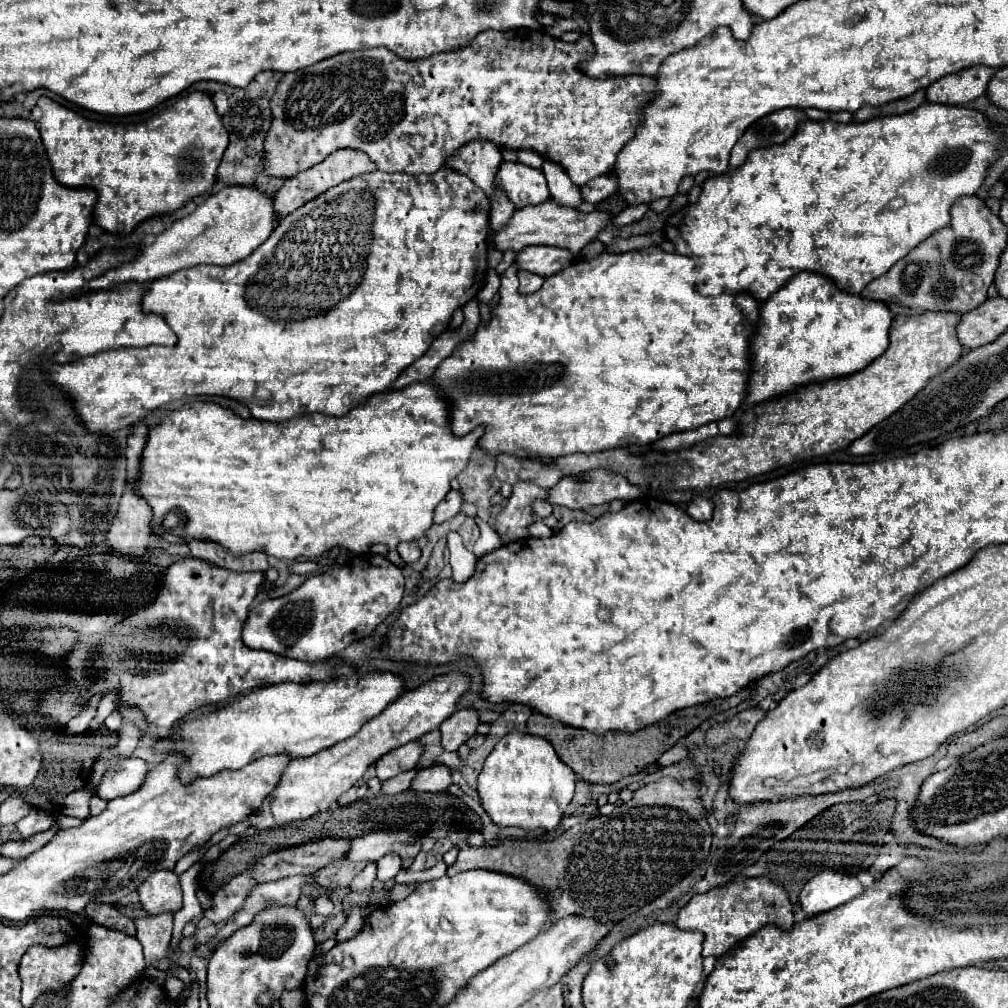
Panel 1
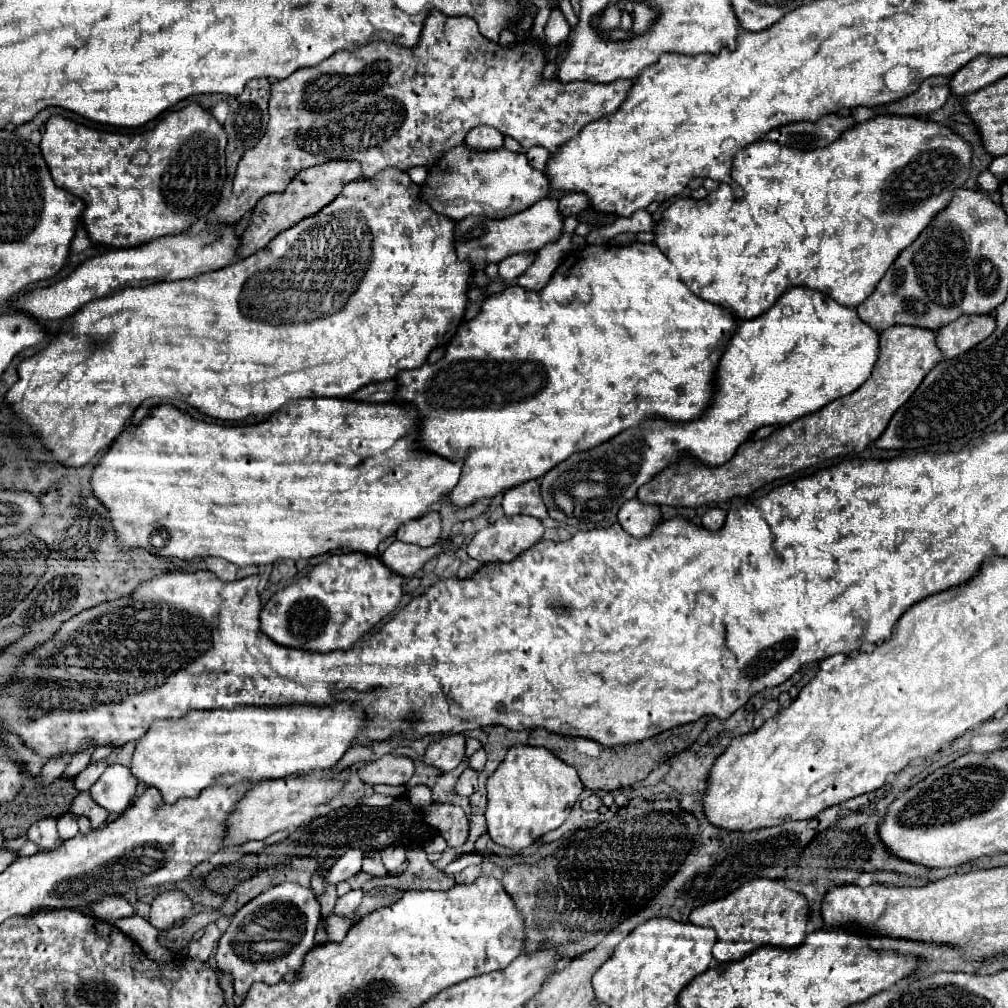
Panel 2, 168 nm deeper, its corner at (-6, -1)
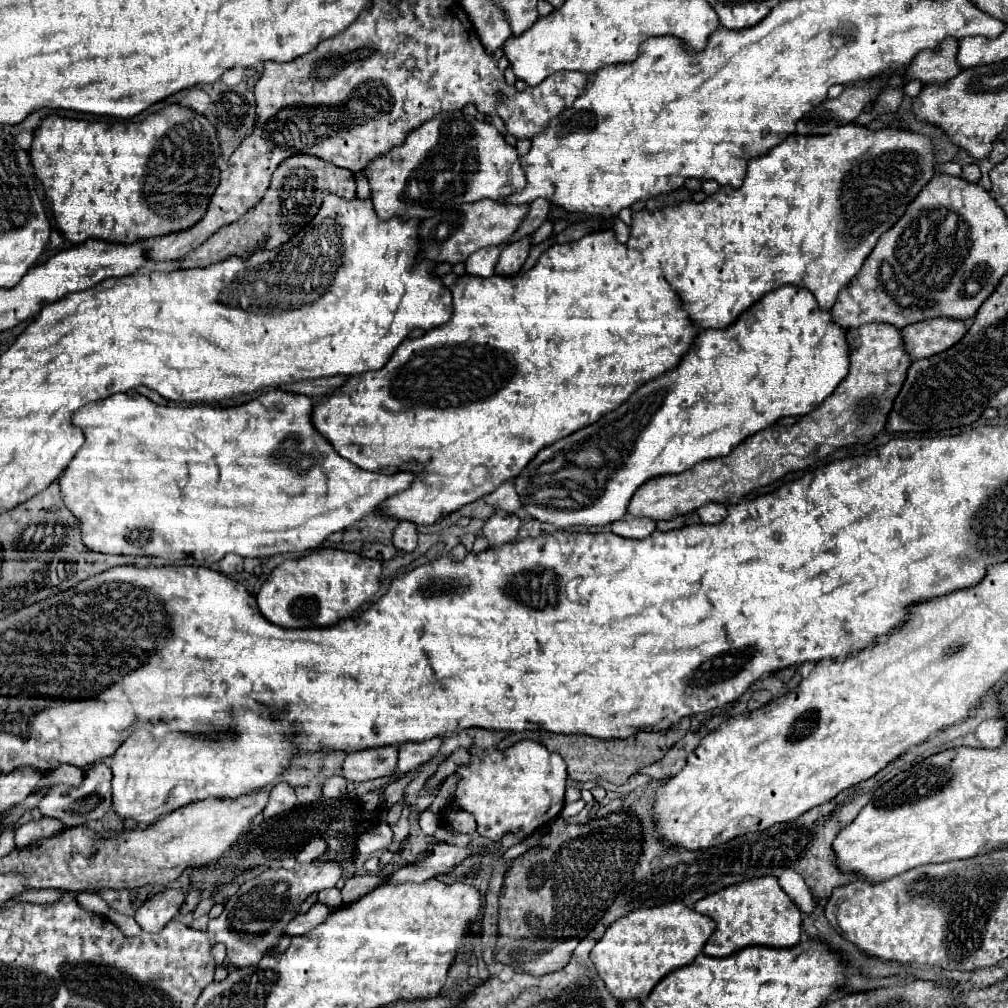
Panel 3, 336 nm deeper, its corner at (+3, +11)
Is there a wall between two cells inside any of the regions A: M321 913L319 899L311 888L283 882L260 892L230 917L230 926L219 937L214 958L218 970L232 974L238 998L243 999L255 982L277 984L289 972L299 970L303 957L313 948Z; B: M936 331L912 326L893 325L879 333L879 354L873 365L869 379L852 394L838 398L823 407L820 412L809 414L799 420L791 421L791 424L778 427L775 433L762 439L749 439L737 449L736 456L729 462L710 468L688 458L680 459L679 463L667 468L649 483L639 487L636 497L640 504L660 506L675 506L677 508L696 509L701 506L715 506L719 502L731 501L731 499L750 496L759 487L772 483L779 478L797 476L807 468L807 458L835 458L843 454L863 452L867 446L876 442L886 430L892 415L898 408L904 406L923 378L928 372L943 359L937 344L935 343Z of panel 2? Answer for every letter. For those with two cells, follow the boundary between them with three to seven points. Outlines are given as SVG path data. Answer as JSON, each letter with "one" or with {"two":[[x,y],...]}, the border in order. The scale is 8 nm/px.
{"A":"one","B":"one"}

